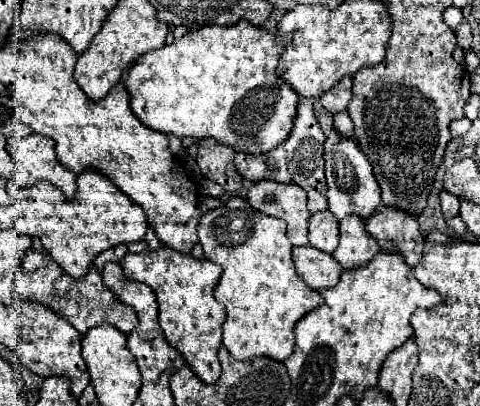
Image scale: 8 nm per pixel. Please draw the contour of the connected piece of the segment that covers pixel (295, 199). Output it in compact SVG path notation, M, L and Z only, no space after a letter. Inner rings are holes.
M260 180L252 184L248 192L248 202L252 208L266 212L270 216L282 218L288 224L288 240L294 246L308 244L308 218L306 192L298 184L280 184L270 180Z

